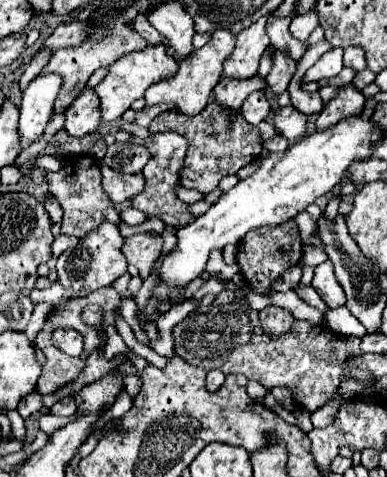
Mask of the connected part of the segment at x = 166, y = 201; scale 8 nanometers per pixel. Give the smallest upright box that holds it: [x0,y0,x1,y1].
[133,133,195,229]

